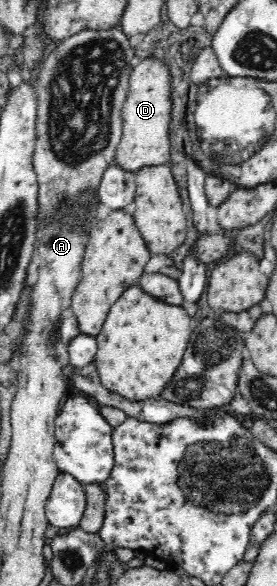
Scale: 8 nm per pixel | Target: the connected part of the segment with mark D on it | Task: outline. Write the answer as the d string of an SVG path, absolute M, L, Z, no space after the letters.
M147 58L131 70L129 90L123 104L122 138L115 154L117 166L133 173L146 166L168 164L171 92L170 71L161 60Z

